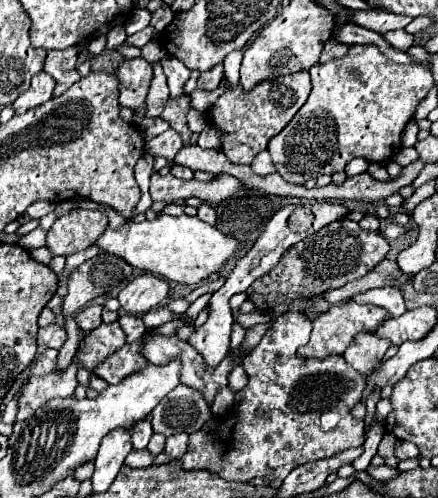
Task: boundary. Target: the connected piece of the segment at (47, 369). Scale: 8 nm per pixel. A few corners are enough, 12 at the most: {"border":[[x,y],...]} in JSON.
{"border":[[52,348],[36,358],[32,374],[46,376],[56,370],[58,350]]}

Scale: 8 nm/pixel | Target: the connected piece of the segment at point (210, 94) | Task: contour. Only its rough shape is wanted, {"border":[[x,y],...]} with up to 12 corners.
{"border":[[220,83],[213,91],[196,88],[191,94],[191,104],[206,112],[224,93]]}

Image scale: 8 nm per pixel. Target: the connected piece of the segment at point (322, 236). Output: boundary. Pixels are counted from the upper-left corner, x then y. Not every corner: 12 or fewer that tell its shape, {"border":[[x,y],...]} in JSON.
{"border":[[334,220],[284,252],[248,298],[260,312],[366,276],[380,232]]}

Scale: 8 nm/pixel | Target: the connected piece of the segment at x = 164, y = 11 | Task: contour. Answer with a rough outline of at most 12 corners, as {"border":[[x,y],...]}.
{"border":[[158,8],[152,14],[150,26],[156,32],[172,22],[170,8]]}

